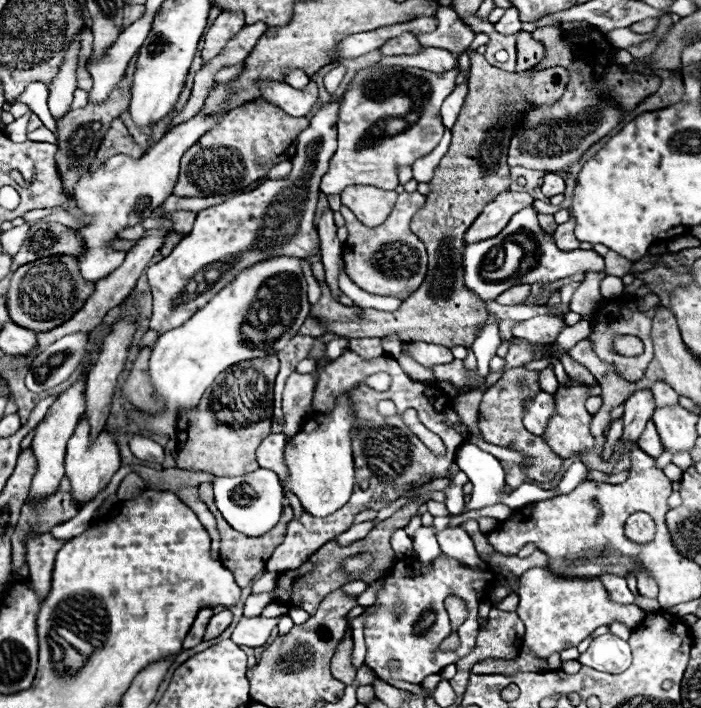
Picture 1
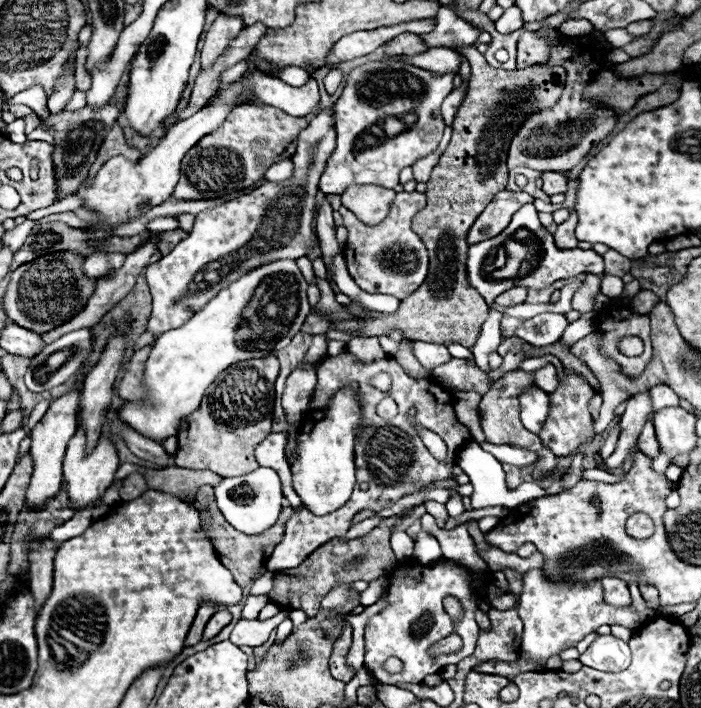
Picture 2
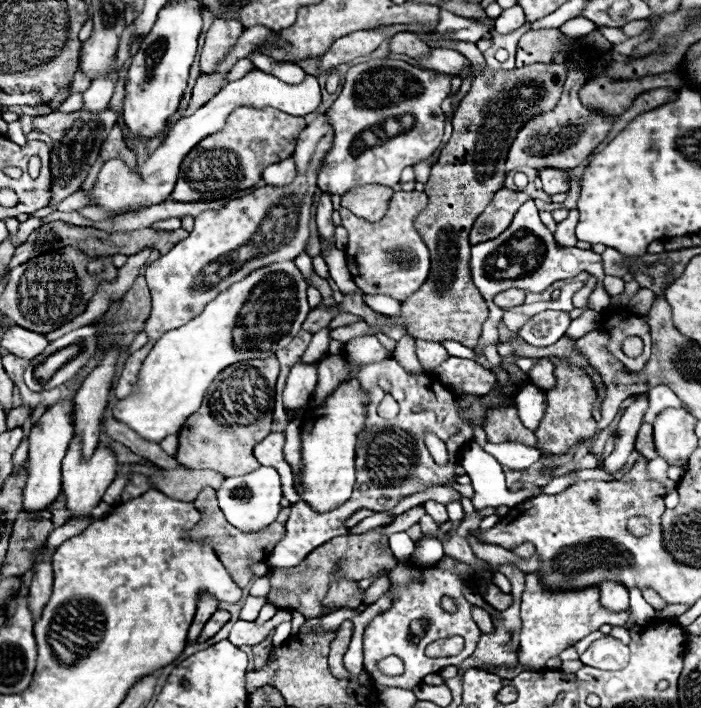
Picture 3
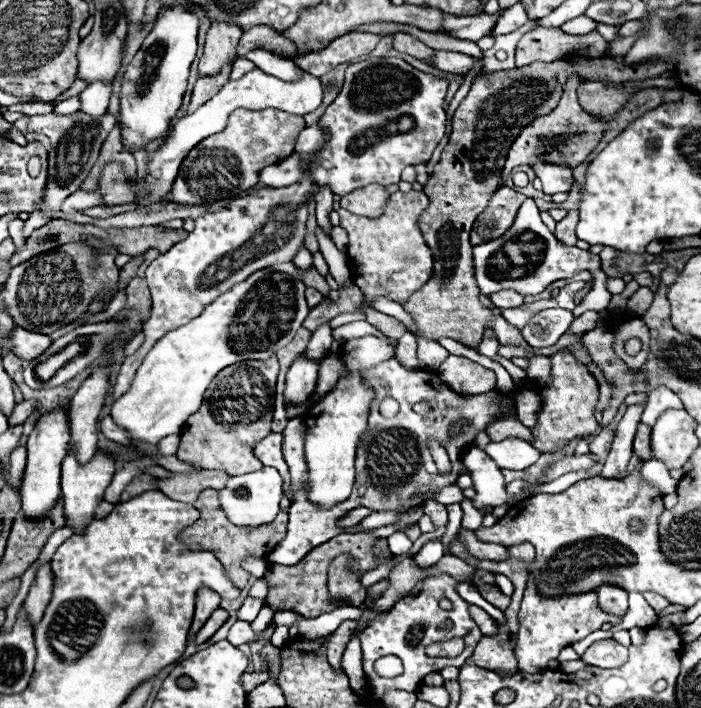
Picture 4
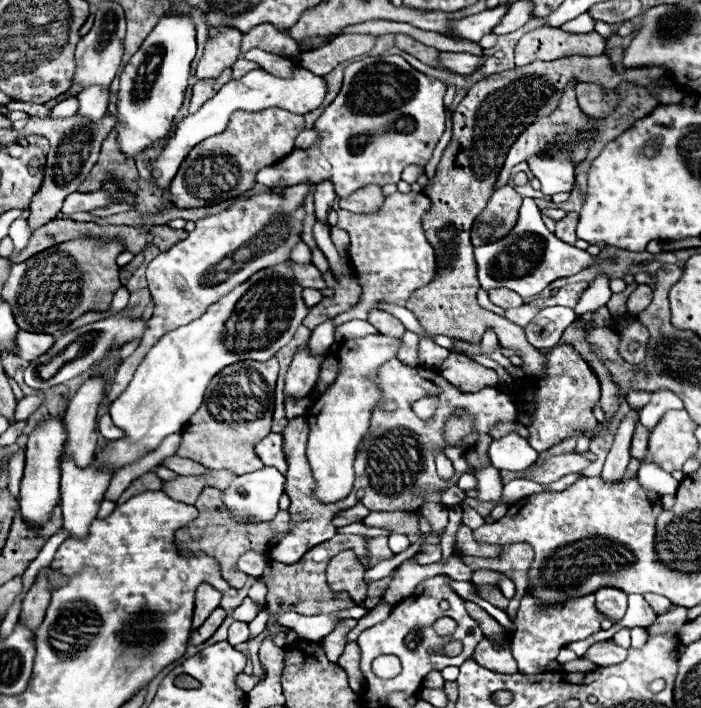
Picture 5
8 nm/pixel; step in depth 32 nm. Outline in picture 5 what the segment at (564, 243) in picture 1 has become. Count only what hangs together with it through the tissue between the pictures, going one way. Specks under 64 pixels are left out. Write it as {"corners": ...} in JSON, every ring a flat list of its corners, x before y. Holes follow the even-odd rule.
{"corners":[[568,212,566,218,558,220,556,222,556,236,560,240,564,240,566,244,574,244,578,238,576,238,576,224,578,224,578,212]]}

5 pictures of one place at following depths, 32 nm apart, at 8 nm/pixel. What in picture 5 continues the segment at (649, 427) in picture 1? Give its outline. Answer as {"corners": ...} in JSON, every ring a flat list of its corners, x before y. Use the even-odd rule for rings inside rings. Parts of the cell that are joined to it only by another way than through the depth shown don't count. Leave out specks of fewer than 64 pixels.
{"corners":[[636,424,636,430,634,430,634,438,632,438,632,446,630,446,630,452,634,458,642,460,648,452,648,428,644,428,642,424]]}

